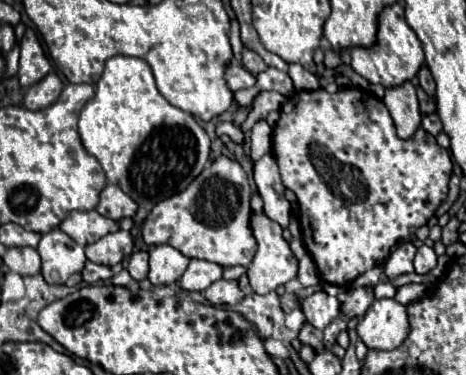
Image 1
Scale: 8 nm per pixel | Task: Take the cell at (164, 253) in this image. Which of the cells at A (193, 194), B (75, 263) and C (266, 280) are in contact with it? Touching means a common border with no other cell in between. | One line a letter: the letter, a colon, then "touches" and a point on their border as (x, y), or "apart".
A: touches (174, 248)
B: apart
C: apart

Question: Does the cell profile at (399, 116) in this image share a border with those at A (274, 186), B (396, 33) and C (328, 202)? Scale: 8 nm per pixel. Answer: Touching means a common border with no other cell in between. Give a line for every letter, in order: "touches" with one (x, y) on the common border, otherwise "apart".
A: apart
B: touches (399, 84)
C: touches (394, 123)

